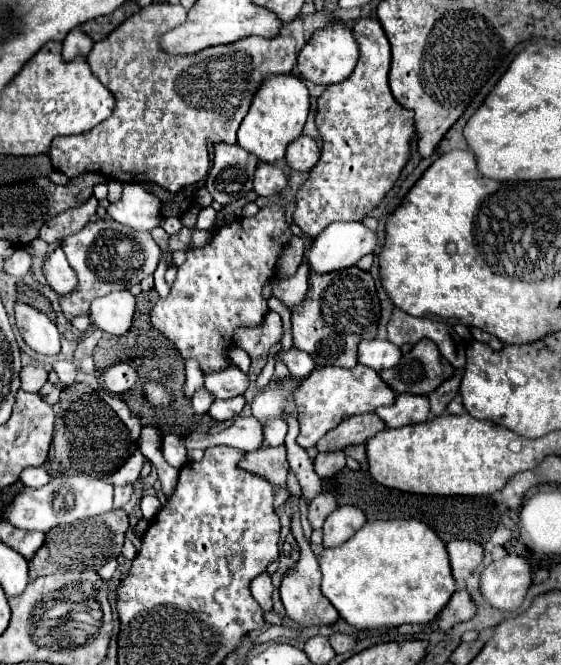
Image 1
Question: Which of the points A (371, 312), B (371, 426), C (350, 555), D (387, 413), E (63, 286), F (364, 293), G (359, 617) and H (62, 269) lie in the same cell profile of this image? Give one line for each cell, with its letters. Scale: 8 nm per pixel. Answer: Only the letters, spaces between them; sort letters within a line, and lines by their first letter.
A F
B
C G
D
E H

